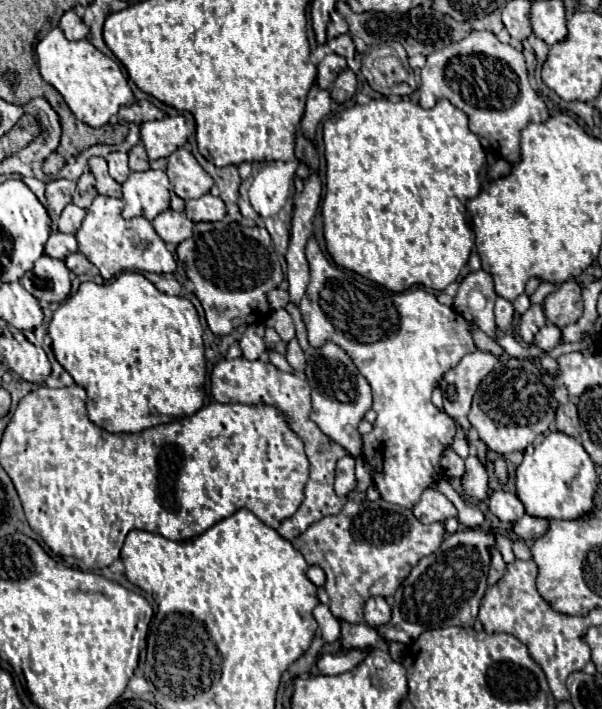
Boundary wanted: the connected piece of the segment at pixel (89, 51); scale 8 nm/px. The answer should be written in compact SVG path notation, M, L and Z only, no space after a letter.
M54 28L38 42L36 54L42 78L62 94L74 116L92 128L104 126L110 116L118 114L120 106L130 106L134 102L134 94L120 64L96 50L88 40L70 42L60 28Z

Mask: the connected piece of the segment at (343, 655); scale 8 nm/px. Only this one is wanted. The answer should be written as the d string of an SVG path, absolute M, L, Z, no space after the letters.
M340 650L334 654L324 654L316 662L316 666L318 666L318 674L336 676L336 674L344 674L344 672L352 670L362 660L364 660L364 652L360 652L360 650Z

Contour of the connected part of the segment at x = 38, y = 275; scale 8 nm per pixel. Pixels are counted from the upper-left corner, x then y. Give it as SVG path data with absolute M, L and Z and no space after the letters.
M40 256L20 284L40 302L62 302L70 294L70 272L62 260Z

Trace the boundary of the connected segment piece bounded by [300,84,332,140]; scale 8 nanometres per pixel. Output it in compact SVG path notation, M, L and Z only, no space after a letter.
M314 84L308 92L308 100L306 100L306 112L304 112L304 118L300 122L300 128L302 128L302 134L310 140L314 140L314 132L316 132L316 126L318 122L330 112L330 92L328 90L322 90L318 84Z

